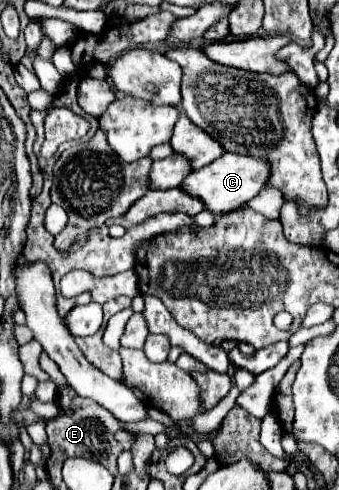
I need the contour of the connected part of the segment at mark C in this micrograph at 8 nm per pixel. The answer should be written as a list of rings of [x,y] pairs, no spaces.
[[[224,153],[214,163],[192,171],[184,181],[182,189],[186,189],[190,195],[204,201],[208,211],[220,213],[228,209],[236,209],[240,205],[246,205],[252,197],[256,197],[270,179],[270,163],[266,159],[254,159],[250,155],[236,155],[236,153]]]

